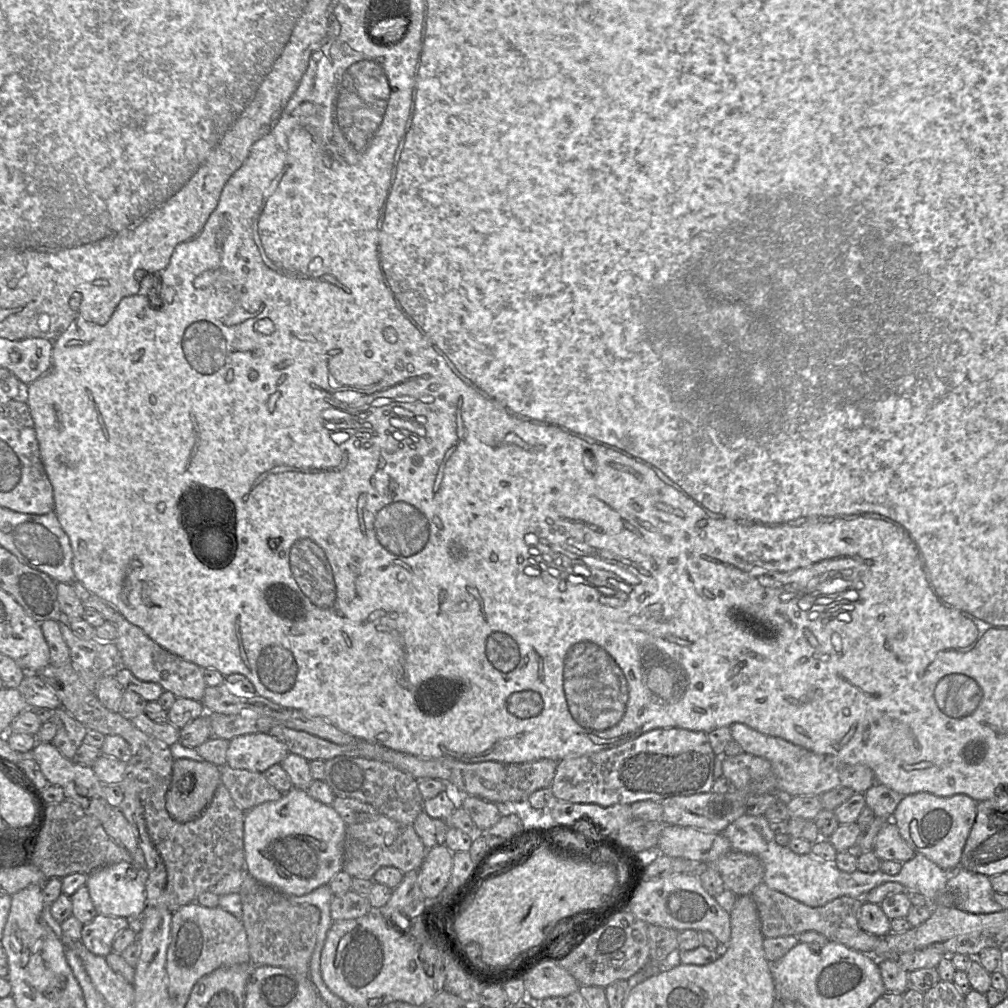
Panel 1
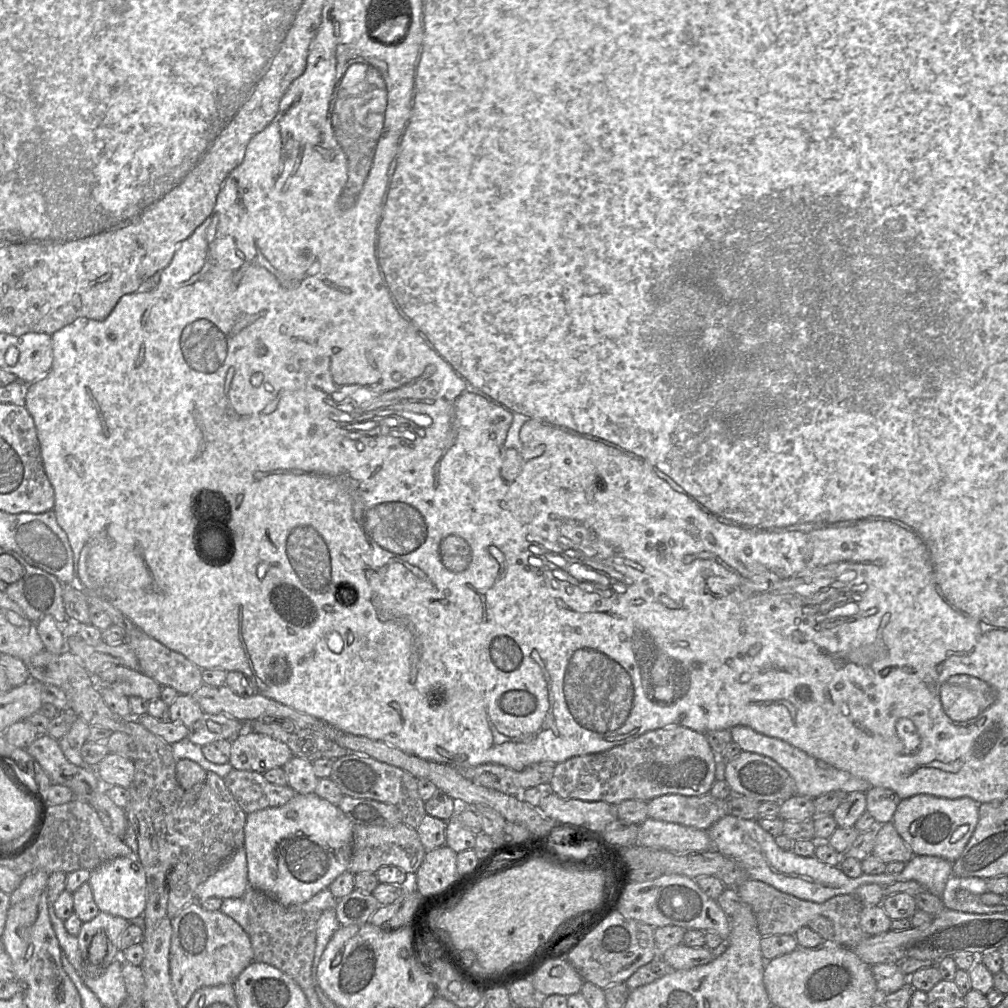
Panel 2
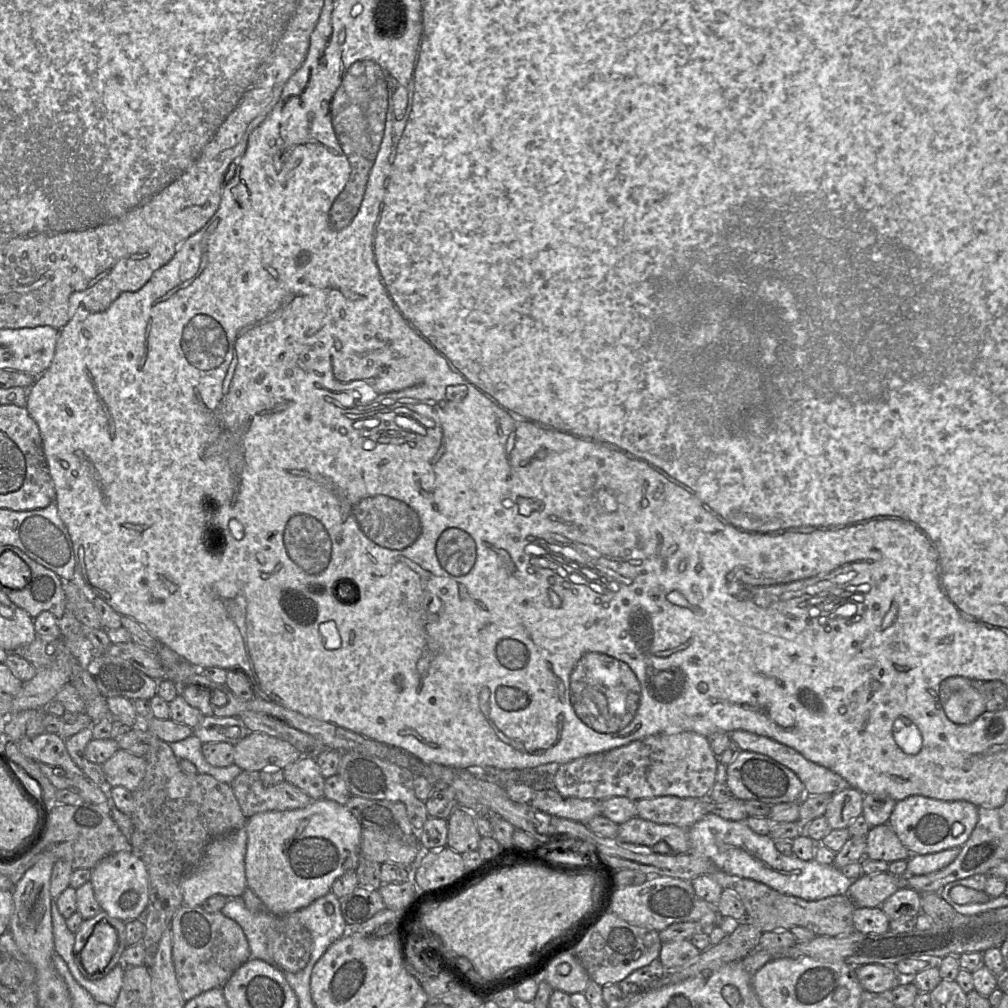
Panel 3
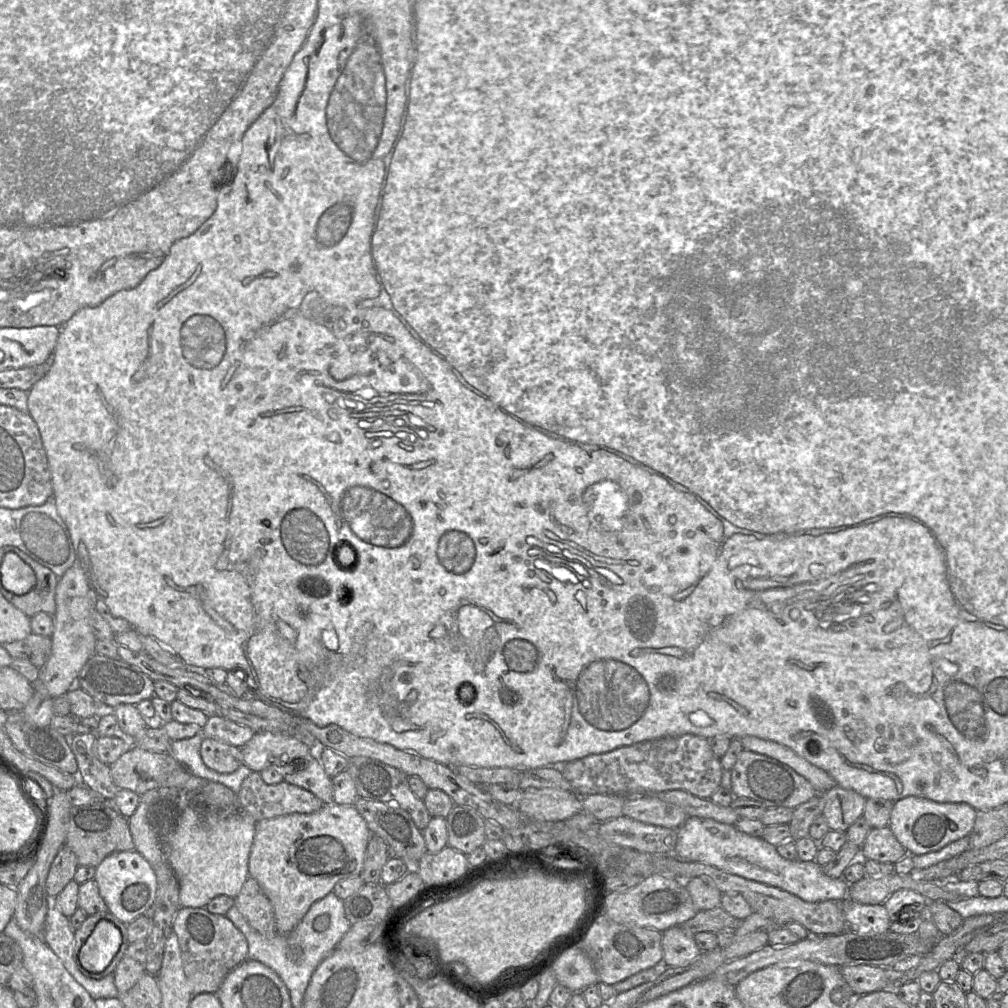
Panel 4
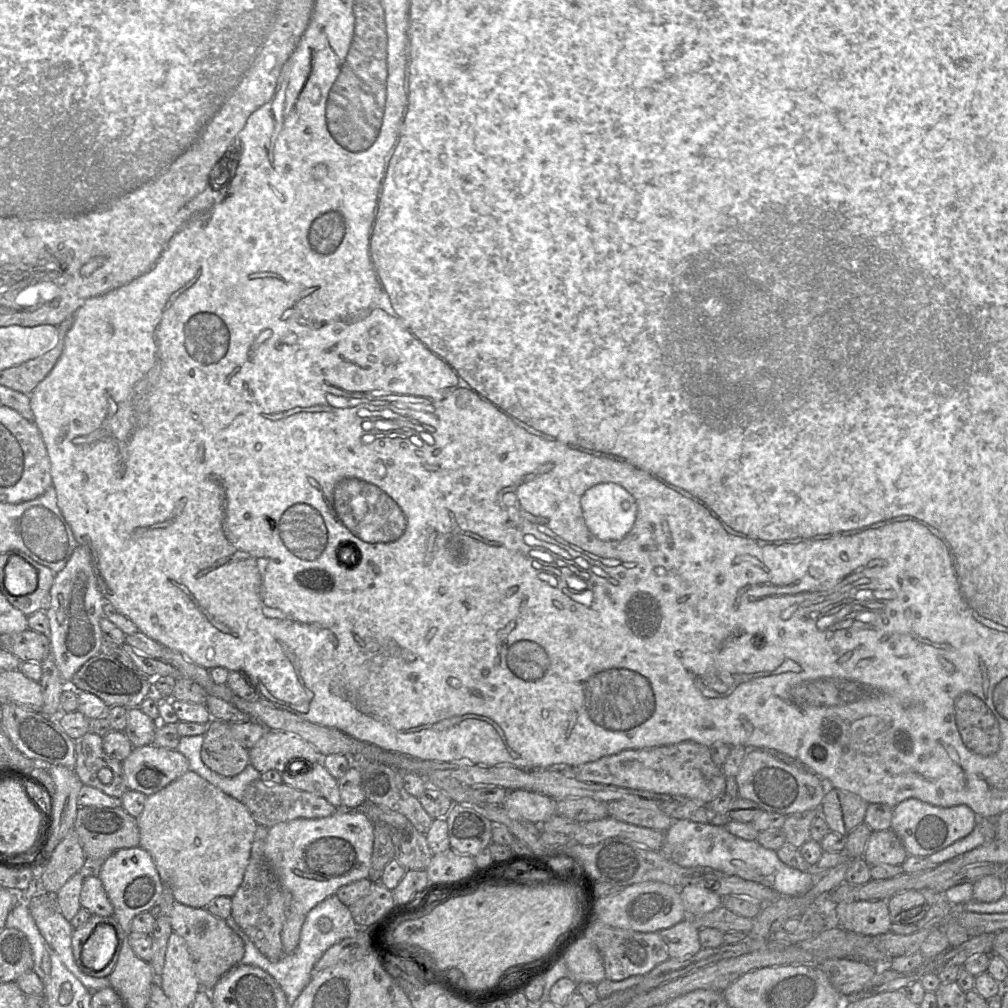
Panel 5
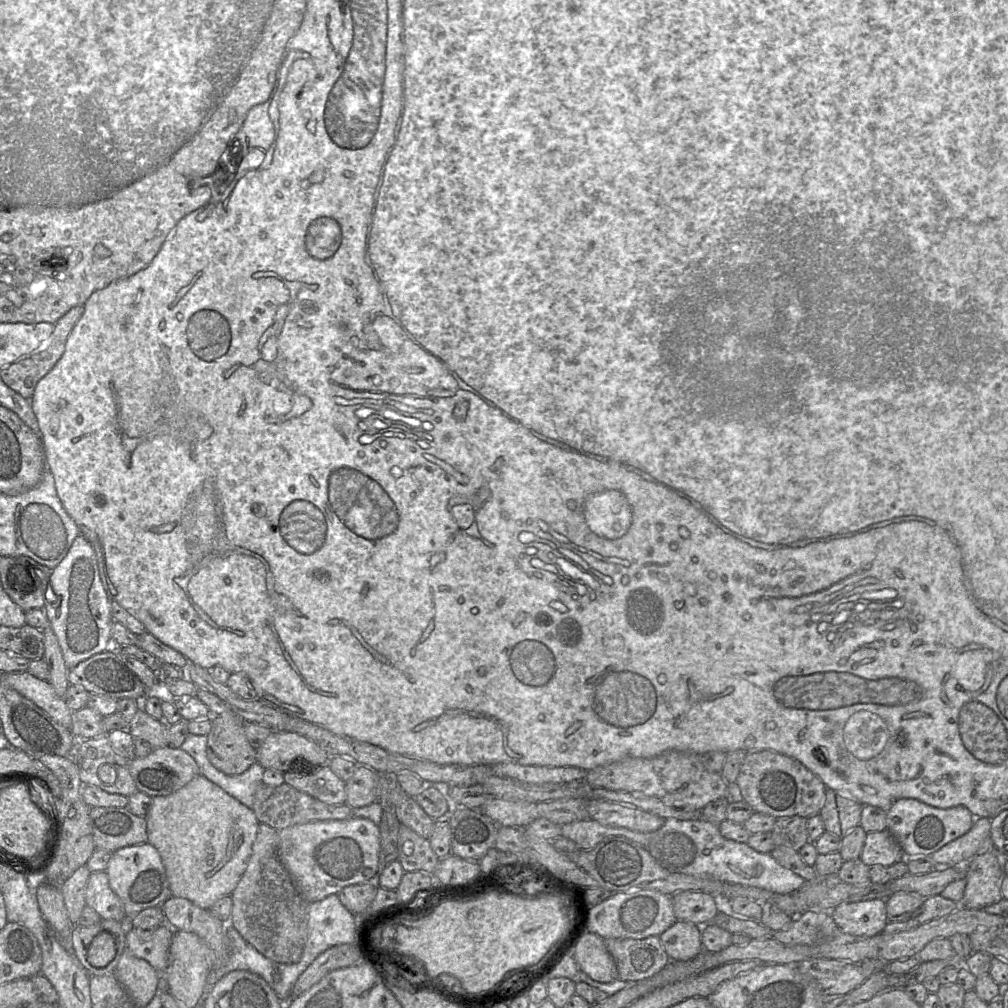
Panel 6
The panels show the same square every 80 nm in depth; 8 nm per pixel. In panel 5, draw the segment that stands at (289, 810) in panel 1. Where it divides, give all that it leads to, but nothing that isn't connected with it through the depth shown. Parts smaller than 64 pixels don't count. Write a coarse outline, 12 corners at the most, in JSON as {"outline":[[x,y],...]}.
{"outline":[[338,808],[268,829],[264,857],[292,895],[281,940],[369,877],[374,823]]}

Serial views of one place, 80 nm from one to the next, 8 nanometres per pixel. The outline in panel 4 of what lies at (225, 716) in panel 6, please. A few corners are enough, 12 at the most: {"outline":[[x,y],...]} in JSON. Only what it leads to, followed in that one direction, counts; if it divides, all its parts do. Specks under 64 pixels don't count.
{"outline":[[204,738],[200,754],[219,773],[236,771],[240,748]]}

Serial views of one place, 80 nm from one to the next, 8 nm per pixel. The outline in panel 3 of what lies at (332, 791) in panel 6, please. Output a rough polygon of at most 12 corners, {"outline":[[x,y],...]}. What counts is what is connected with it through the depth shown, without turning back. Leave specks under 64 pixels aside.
{"outline":[[301,757],[284,780],[312,800],[324,798],[325,778],[315,759]]}

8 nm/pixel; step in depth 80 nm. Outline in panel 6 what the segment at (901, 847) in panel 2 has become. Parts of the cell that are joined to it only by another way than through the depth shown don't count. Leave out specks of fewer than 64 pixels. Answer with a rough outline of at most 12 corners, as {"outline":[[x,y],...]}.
{"outline":[[888,830],[867,832],[859,859],[891,866],[905,858]]}

